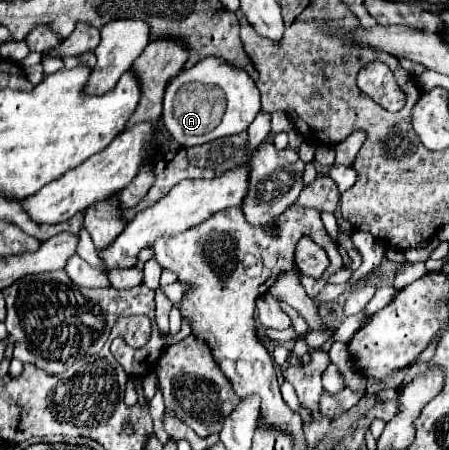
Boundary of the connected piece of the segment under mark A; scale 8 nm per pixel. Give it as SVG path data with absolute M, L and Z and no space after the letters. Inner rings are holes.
M205 57L191 69L181 69L181 73L177 73L167 83L161 121L167 133L181 147L187 149L193 145L203 145L213 139L245 131L259 111L259 89L253 83L253 79L243 69L237 69L219 57ZM223 95L227 99L227 105L225 111L219 115L219 109L213 105L215 101L221 101Z

